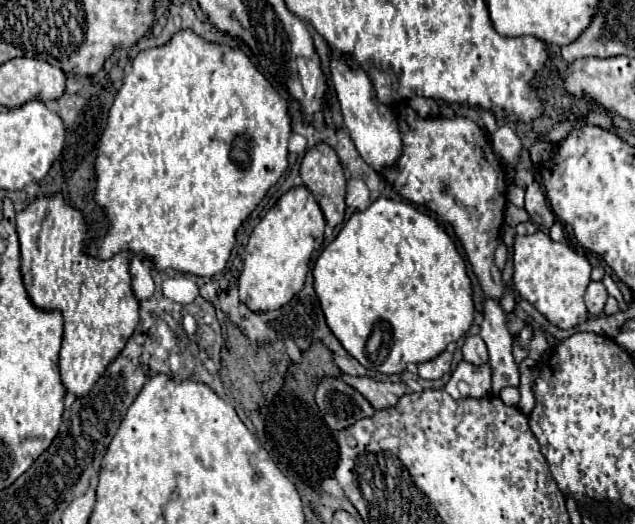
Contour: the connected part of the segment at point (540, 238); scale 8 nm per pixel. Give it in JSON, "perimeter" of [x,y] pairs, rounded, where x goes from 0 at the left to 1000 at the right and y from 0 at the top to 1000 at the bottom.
{"perimeter":[[[857,441],[813,448],[809,456],[809,548],[822,571],[838,578],[866,616],[898,628],[926,609],[920,559],[929,540],[929,502],[904,471],[869,460]]]}

